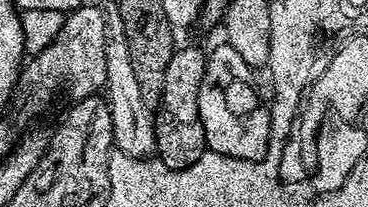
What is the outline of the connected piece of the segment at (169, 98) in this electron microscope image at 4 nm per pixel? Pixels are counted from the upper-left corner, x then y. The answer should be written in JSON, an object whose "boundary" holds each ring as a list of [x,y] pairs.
{"boundary":[[[187,45],[176,48],[173,59],[169,59],[169,67],[165,71],[165,87],[163,98],[159,101],[154,114],[156,147],[158,160],[167,169],[184,169],[201,155],[208,152],[205,139],[205,127],[201,127],[201,115],[197,107],[197,95],[201,91],[201,79],[205,75],[208,54]]]}

